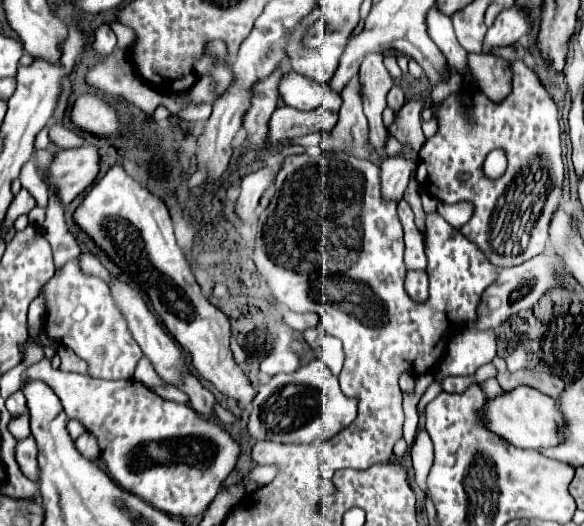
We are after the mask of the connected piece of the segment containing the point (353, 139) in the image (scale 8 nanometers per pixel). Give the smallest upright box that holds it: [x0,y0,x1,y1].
[319,76,379,162]

